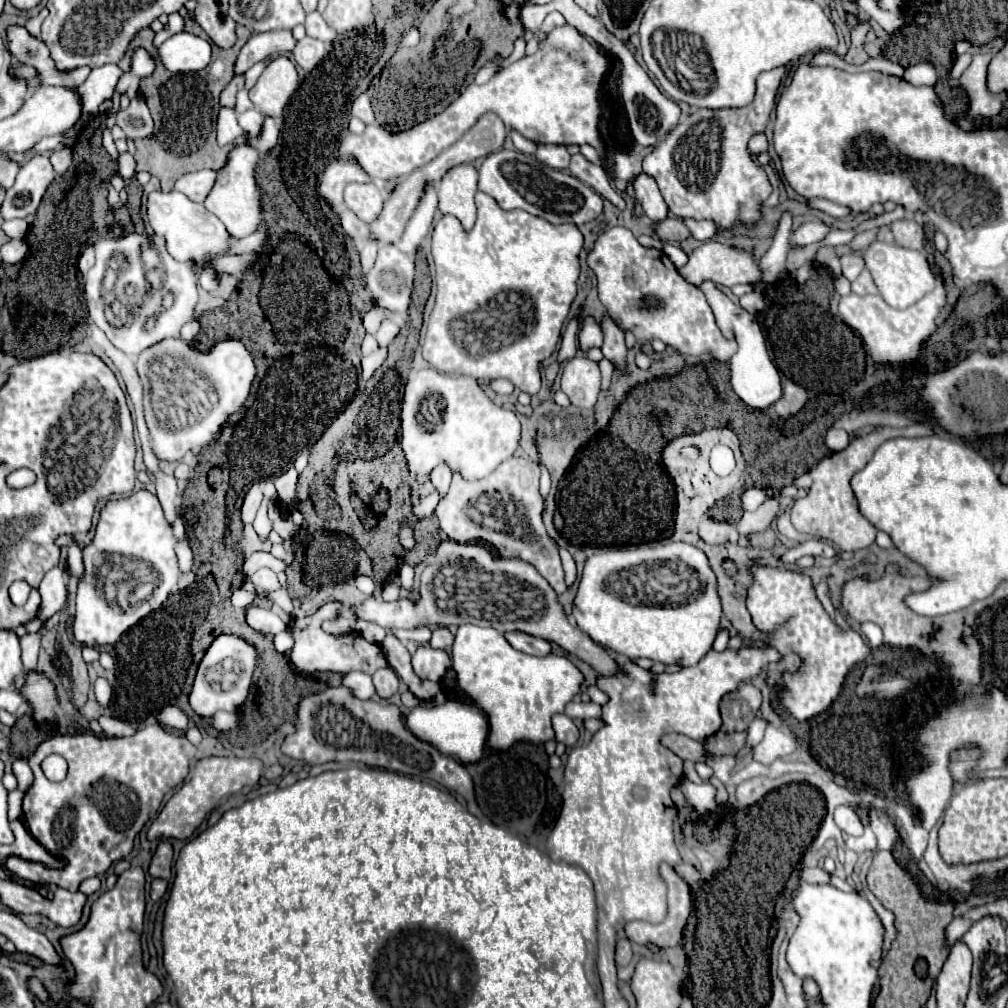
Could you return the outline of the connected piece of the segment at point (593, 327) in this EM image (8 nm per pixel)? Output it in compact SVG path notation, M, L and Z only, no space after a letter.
M592 315L582 317L578 341L580 341L582 351L588 351L590 347L600 347L602 345L602 331L600 331L598 321Z

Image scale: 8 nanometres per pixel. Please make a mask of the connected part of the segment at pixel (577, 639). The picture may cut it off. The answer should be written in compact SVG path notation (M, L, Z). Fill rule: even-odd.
M452 539L440 541L420 575L418 593L418 601L412 601L412 597L398 597L392 603L368 599L364 605L356 607L356 615L374 621L384 629L458 627L472 623L492 627L500 633L522 631L550 643L558 643L562 649L578 655L602 675L610 675L618 667L602 647L598 647L584 631L568 621L556 591L536 571L536 567L522 559L504 559L492 555L490 549L480 543L456 543Z

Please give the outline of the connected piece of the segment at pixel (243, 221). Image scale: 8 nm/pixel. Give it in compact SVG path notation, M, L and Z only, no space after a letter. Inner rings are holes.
M246 141L240 145L234 145L228 153L226 165L218 171L218 179L206 197L204 205L208 211L212 211L228 229L228 233L234 239L242 239L256 231L262 223L262 193L254 177L254 167L258 161L258 151Z

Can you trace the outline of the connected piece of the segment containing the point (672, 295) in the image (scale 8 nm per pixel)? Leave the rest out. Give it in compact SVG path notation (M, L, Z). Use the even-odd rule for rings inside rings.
M612 227L598 236L594 248L588 253L588 267L598 277L598 295L608 315L614 317L614 321L622 329L634 331L640 343L658 337L666 345L672 345L674 349L688 353L692 357L700 357L704 351L710 351L712 357L720 361L728 361L728 357L736 351L734 341L726 341L722 337L704 293L698 287L686 283L676 271L676 267L672 265L672 261L662 251L652 247L642 247L626 227Z

